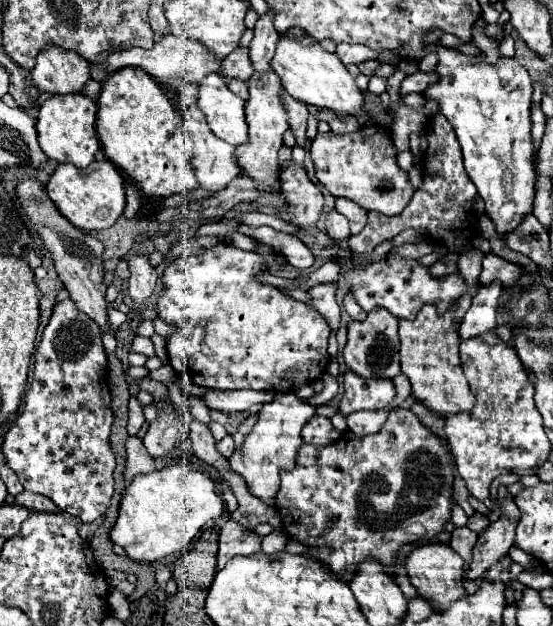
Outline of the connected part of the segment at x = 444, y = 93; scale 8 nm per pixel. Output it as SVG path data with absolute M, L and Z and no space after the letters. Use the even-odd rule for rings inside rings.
M438 47L438 57L440 63L436 67L436 73L440 75L440 81L436 85L430 85L424 91L426 99L436 99L440 103L440 111L446 115L446 119L452 123L462 155L464 155L464 167L472 179L472 183L478 189L478 195L486 203L486 215L494 223L500 239L504 239L510 231L514 231L526 215L532 213L534 205L534 181L536 181L536 171L534 171L534 143L532 143L532 119L530 119L530 97L532 97L532 81L530 75L516 59L502 59L498 65L486 65L476 63L472 65L474 57L466 57L458 51ZM504 205L514 205L514 209L504 209Z

